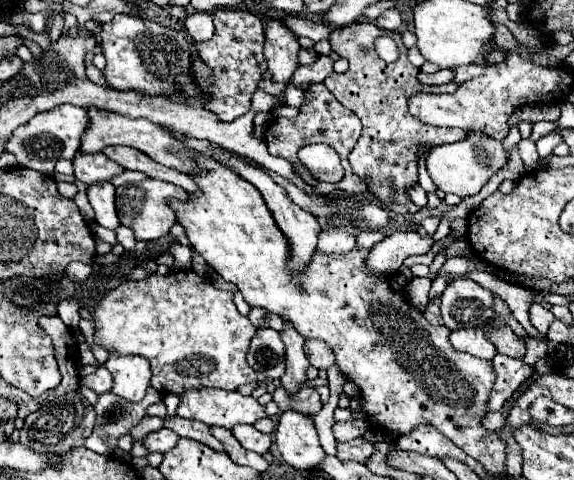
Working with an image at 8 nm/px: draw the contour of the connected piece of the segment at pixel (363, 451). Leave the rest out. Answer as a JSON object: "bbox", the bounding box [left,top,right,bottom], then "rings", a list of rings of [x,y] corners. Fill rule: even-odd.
{"bbox":[336,438,376,464],"rings":[[[354,438],[354,440],[348,440],[348,442],[338,442],[336,444],[336,458],[342,460],[342,462],[360,462],[360,464],[366,464],[368,458],[376,452],[374,444],[364,440],[364,438]]]}

